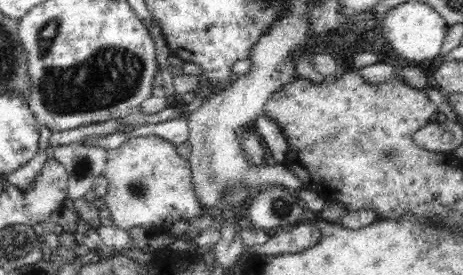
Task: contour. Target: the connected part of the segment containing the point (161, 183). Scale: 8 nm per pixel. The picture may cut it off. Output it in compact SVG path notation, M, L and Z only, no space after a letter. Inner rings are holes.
M159 136L130 137L111 152L103 175L108 181L107 193L104 197L107 209L112 214L114 226L121 230L129 232L136 226L142 226L147 230L158 228L158 230L169 231L179 220L188 221L190 218L204 215L191 181L188 159L179 155L174 144Z

